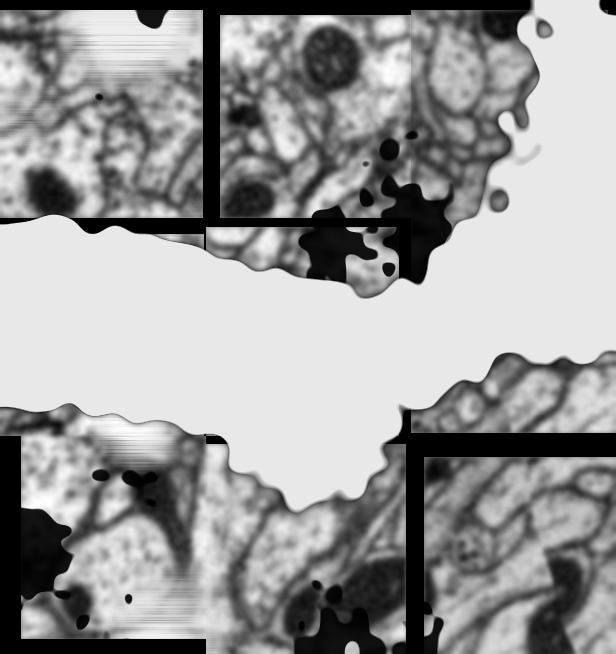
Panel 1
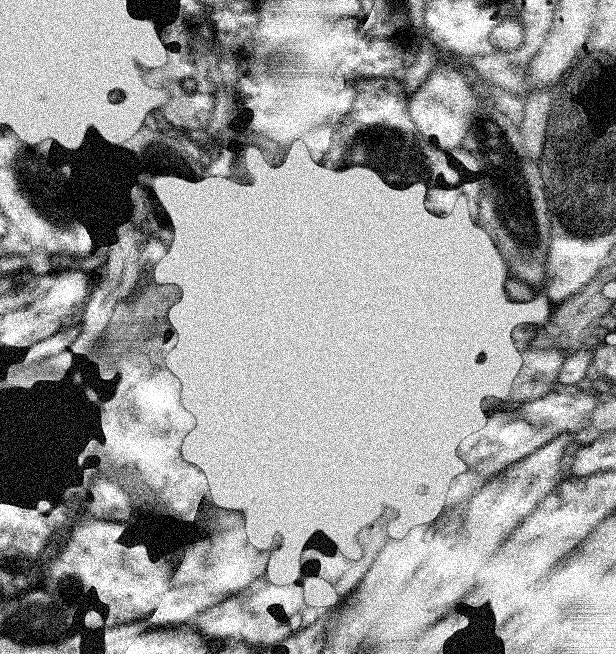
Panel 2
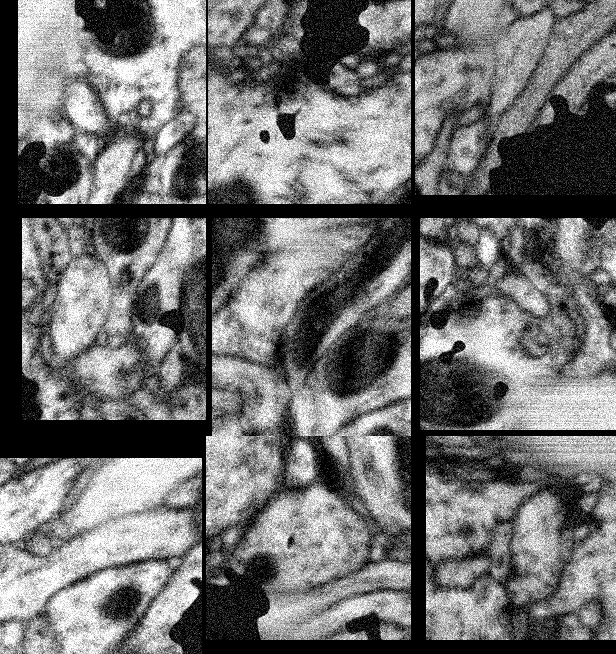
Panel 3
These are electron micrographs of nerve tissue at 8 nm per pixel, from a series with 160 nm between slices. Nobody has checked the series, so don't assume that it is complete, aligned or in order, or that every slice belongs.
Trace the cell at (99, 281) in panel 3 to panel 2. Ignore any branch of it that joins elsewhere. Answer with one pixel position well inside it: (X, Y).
(440, 110)

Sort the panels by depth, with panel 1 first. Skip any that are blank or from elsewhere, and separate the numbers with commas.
1, 3, 2

